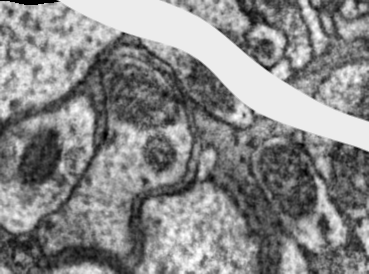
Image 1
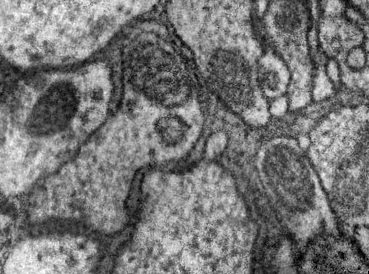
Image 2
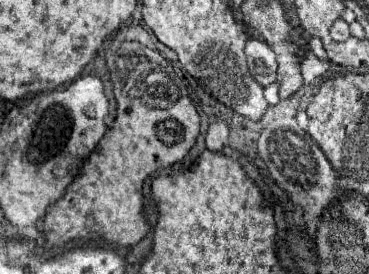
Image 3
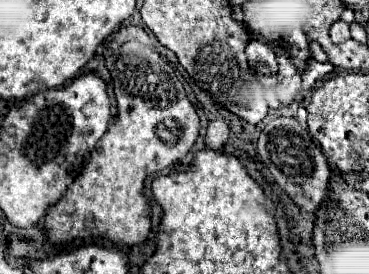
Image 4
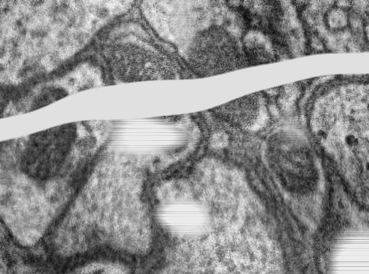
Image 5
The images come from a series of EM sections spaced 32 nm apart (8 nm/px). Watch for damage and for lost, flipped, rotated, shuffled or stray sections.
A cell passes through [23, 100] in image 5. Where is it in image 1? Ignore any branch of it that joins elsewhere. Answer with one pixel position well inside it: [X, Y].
[34, 168]

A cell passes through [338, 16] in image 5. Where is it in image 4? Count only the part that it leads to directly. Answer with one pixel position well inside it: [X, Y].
[340, 33]

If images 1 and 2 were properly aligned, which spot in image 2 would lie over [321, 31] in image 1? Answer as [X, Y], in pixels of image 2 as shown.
[327, 73]

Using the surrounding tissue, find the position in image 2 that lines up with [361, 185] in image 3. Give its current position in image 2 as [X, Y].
[350, 216]

